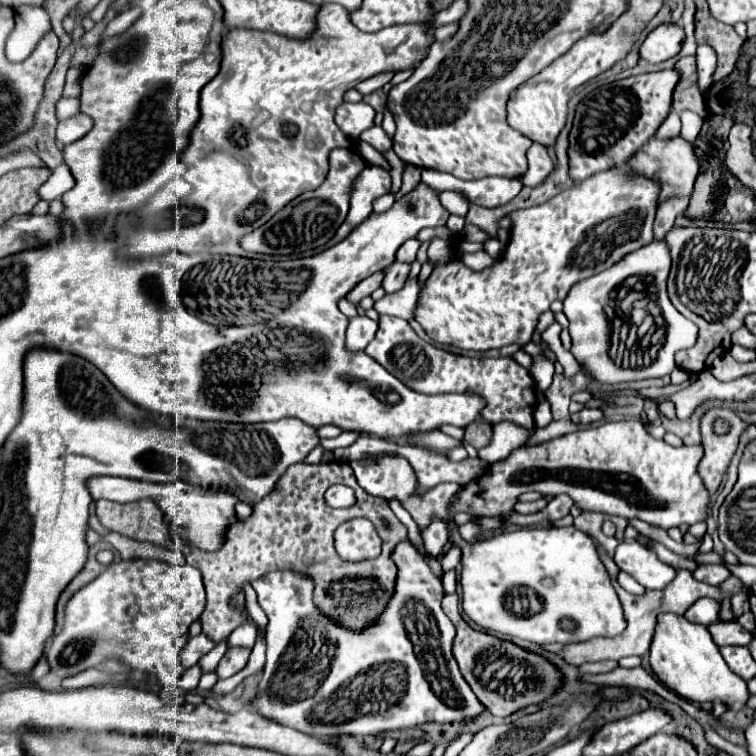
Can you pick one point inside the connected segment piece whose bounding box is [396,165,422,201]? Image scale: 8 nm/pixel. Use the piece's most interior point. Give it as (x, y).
(412, 176)

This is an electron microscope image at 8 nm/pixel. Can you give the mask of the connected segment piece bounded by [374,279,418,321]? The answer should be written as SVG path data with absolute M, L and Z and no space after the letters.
M408 279L404 289L400 289L394 295L384 295L380 301L376 301L374 309L380 315L396 315L406 321L412 321L416 301L418 301L418 279Z

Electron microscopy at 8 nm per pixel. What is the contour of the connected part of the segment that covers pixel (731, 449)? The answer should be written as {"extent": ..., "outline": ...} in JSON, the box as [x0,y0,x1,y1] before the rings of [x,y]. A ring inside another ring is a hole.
{"extent":[698,407,748,493],"outline":[[[710,407],[702,415],[700,433],[702,433],[702,447],[704,447],[706,455],[704,455],[698,471],[702,473],[702,479],[706,481],[706,487],[712,493],[720,487],[722,477],[738,449],[740,435],[746,431],[746,427],[748,427],[748,423],[744,423],[740,417],[736,417],[734,411],[728,407]],[[718,417],[728,419],[732,423],[732,429],[726,437],[714,437],[714,433],[712,433],[712,423]]]}

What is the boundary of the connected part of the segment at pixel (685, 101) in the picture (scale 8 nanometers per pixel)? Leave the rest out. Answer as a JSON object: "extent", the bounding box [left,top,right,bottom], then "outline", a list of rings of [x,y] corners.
{"extent":[674,57,706,115],"outline":[[[682,57],[676,63],[676,69],[682,73],[682,81],[678,83],[678,89],[674,91],[674,111],[690,109],[694,113],[706,115],[704,97],[698,87],[698,75],[696,75],[696,57]]]}

